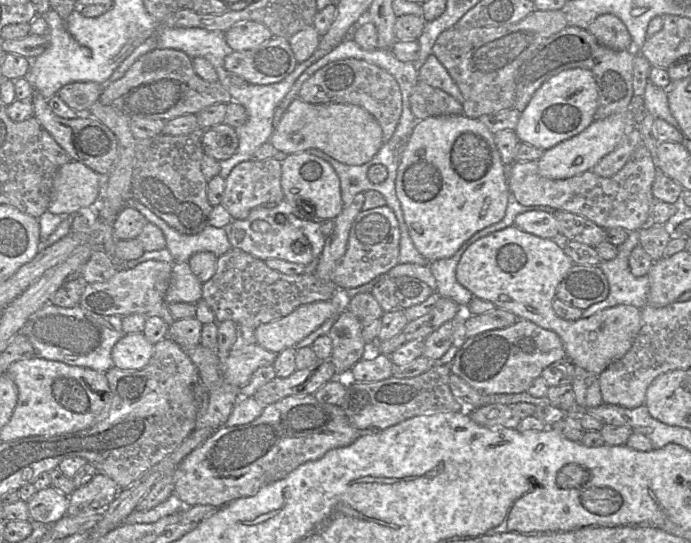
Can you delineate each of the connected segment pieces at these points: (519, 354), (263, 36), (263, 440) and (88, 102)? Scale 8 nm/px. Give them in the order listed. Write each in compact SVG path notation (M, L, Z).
M520 319L507 328L467 338L452 360L450 370L482 394L515 394L527 392L546 367L563 359L566 352L558 334Z
M241 21L225 32L227 44L233 51L246 51L260 46L273 37L267 26L256 21Z
M314 395L288 396L273 404L264 407L261 415L248 424L228 427L226 425L217 429L204 443L191 451L174 470L174 494L184 503L186 507L195 505L211 505L221 508L224 505L242 497L256 494L262 487L286 477L298 466L323 457L329 450L334 448L349 446L359 438L361 431L355 428L345 411L339 405L331 405L319 402Z
M73 82L63 86L57 96L79 114L88 114L92 104L99 100L103 87L95 82Z

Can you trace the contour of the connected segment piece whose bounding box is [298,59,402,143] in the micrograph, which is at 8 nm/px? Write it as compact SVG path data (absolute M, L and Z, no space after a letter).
M357 59L328 63L303 83L298 97L311 104L346 103L362 107L380 124L383 143L394 135L402 113L402 94L396 79L386 70Z

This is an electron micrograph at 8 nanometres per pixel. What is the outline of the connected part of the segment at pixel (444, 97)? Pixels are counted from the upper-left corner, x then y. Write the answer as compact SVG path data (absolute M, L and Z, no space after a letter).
M418 80L413 88L409 102L417 121L432 116L461 115L463 113L463 107L456 99L422 80Z

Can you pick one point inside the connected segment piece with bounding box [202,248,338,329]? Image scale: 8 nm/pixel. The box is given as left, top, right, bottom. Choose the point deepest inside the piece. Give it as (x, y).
(244, 289)

